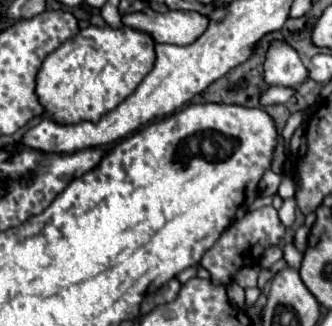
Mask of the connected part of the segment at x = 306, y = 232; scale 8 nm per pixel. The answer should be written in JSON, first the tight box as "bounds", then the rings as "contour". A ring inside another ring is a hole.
{"bounds":[294,225,310,253],"contour":[[[306,225],[299,227],[294,234],[294,245],[300,253],[303,253],[308,243],[308,237],[310,235],[310,228]]]}

